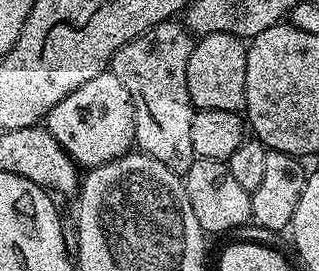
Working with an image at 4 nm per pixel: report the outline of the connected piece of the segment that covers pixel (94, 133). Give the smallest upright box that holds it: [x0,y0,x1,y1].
[45,69,135,168]

